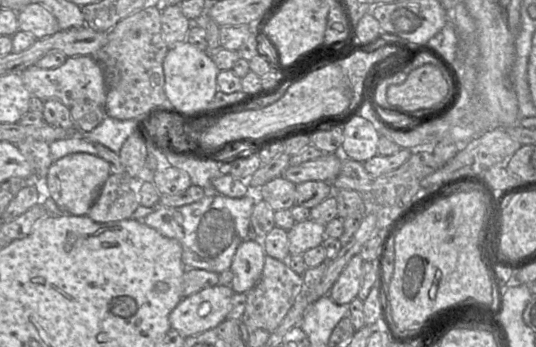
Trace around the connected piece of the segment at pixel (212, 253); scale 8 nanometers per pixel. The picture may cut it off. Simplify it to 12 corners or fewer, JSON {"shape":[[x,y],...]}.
{"shape":[[208,191],[131,216],[177,240],[186,269],[222,273],[247,239],[254,192]]}

